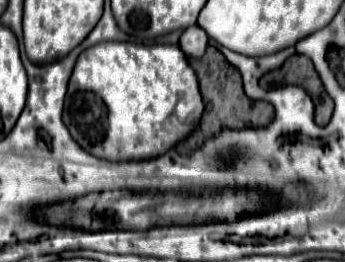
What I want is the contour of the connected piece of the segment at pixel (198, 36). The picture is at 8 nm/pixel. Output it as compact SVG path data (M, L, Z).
M189 26L183 36L181 36L181 42L179 42L179 48L187 54L187 56L193 56L193 58L201 58L205 54L205 48L207 48L207 34L199 28L199 26Z

